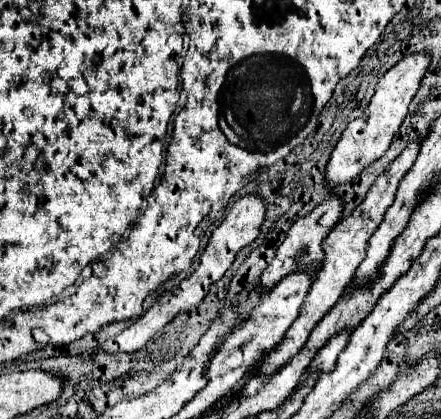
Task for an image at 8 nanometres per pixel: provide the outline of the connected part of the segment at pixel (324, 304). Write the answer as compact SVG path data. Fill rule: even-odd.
M423 136L417 138L417 140L413 140L413 142L391 162L391 166L375 180L375 184L369 188L365 200L363 200L349 216L341 218L341 220L335 224L335 228L325 236L325 240L323 240L323 244L321 244L321 246L323 246L323 254L325 254L325 262L323 262L321 270L317 272L315 280L311 282L311 288L309 288L309 292L307 292L307 296L305 296L305 302L303 302L303 306L301 306L301 312L299 312L297 320L295 320L293 326L287 330L285 338L281 340L281 344L277 344L277 348L275 348L271 354L267 354L267 358L265 358L265 362L263 362L261 370L259 370L261 376L269 376L269 372L275 372L275 368L281 368L281 364L285 364L285 360L289 360L291 356L295 356L295 354L305 346L305 342L307 342L311 330L313 330L313 328L317 326L317 322L331 310L331 306L341 298L343 290L353 282L353 272L357 270L357 266L359 266L361 260L365 258L367 242L369 242L369 238L373 236L373 232L377 230L377 226L381 224L383 214L387 212L389 204L393 202L393 192L397 192L397 184L399 184L401 176L405 176L405 172L413 166L413 162L415 162L415 158L417 158L417 154L419 154L421 140L423 140Z

